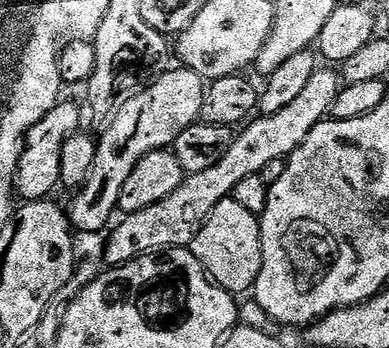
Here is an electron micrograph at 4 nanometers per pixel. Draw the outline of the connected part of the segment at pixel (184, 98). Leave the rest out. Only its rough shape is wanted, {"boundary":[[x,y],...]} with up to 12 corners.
{"boundary":[[161,71],[103,125],[77,233],[103,233],[146,154],[200,120],[204,77]]}

